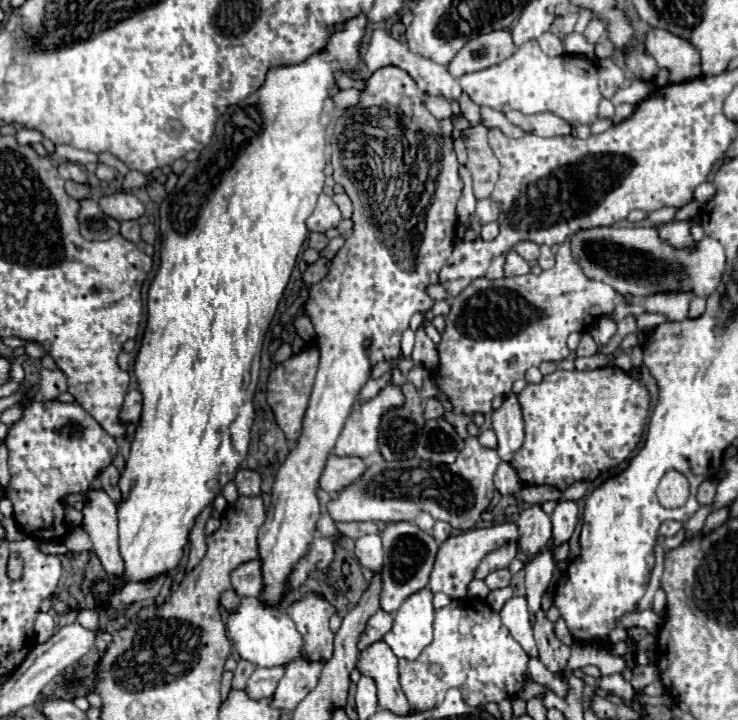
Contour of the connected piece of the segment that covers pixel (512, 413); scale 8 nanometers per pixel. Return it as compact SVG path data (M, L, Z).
M508 392L504 398L504 404L492 412L492 428L498 436L496 452L500 454L500 458L504 462L510 462L512 454L524 442L522 408L520 408L518 396L514 392Z

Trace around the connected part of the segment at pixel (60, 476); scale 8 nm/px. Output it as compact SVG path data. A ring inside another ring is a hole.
M60 400L32 402L24 410L22 420L10 428L4 442L12 474L4 496L14 506L14 520L28 536L46 530L56 538L66 534L62 498L70 492L84 492L98 472L112 464L118 450L116 440L80 404Z

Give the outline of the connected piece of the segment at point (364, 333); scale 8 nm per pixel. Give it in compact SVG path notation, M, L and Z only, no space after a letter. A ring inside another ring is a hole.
M384 66L376 72L372 72L370 78L364 80L364 90L360 90L360 102L356 106L350 106L346 108L340 118L334 122L334 128L332 128L332 138L330 138L330 146L332 146L332 168L334 168L334 182L340 184L346 194L350 196L352 204L354 204L354 214L352 214L352 222L354 222L354 230L352 234L346 238L346 244L338 250L338 254L332 258L332 266L330 266L330 272L326 274L324 280L320 280L318 284L310 286L310 292L308 292L308 300L306 300L306 306L304 306L304 312L310 316L312 324L314 324L314 330L316 330L316 338L318 338L318 348L320 348L320 366L318 366L318 374L316 374L316 382L314 382L314 390L312 390L312 396L310 396L310 404L306 408L306 416L304 416L304 428L302 428L302 434L298 438L298 444L296 448L288 454L288 458L284 460L284 464L280 466L278 474L276 474L276 480L272 484L272 508L268 512L270 518L266 518L266 522L260 526L260 532L258 532L258 554L260 554L260 562L262 562L262 600L264 604L268 606L278 606L280 600L284 598L284 594L288 592L288 578L296 566L296 562L300 558L306 556L306 550L310 546L310 542L314 540L314 532L316 532L316 522L318 522L318 516L320 516L320 508L318 508L318 498L316 498L316 488L318 488L318 480L320 480L320 474L324 470L324 462L330 454L330 450L334 448L338 436L340 436L340 430L356 402L356 394L358 390L368 382L368 376L370 376L370 368L374 362L378 360L386 360L386 358L396 358L400 354L400 336L402 332L408 328L408 322L412 318L412 314L416 312L426 312L432 308L434 300L426 294L426 288L430 284L436 284L438 282L438 272L440 268L444 266L444 262L448 260L448 256L452 254L452 244L454 244L454 230L456 230L456 204L462 196L462 180L458 176L458 160L456 160L456 154L454 154L454 148L452 148L452 138L450 136L444 136L440 126L438 126L438 120L426 110L422 98L420 98L420 90L416 86L416 82L410 78L408 72L404 72L402 68L398 66ZM370 338L372 340L372 346L368 350L364 350L362 342Z

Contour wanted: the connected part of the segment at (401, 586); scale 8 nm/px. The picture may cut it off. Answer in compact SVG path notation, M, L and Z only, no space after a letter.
M394 522L394 524L388 524L386 530L382 532L382 544L384 544L384 568L382 568L384 588L380 594L380 608L388 614L396 614L398 606L408 596L412 596L414 592L422 590L428 584L438 542L430 534L422 532L416 524Z

